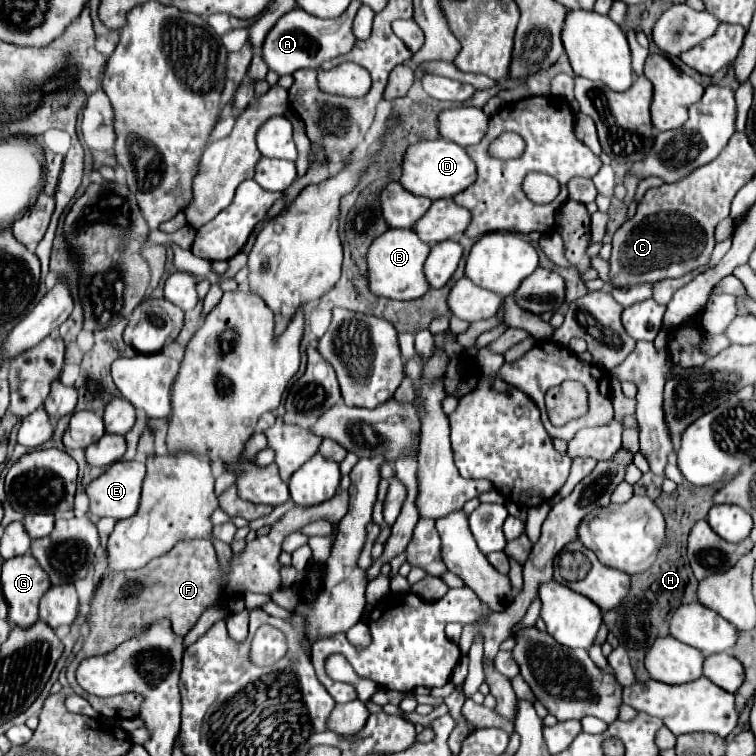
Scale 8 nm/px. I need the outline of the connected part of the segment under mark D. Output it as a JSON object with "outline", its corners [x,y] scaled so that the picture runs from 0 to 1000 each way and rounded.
{"outline":[[[578,184],[567,189],[552,189],[552,194],[541,194],[541,205],[533,208],[533,229],[528,239],[546,258],[560,258],[575,266],[583,261],[602,261],[604,255],[626,245],[628,237],[631,221],[618,200],[591,184]]]}

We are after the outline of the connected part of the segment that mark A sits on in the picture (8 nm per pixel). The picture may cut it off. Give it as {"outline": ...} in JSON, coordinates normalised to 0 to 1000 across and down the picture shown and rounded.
{"outline":[[[467,1],[459,9],[459,15],[454,20],[448,20],[446,25],[422,25],[396,9],[385,12],[353,44],[351,57],[348,57],[348,81],[353,83],[353,89],[358,94],[364,94],[369,102],[374,102],[374,99],[385,99],[393,91],[422,89],[430,78],[454,73],[472,54],[470,46],[464,44],[464,30],[467,30],[467,22],[475,9],[478,9],[478,4]]]}

